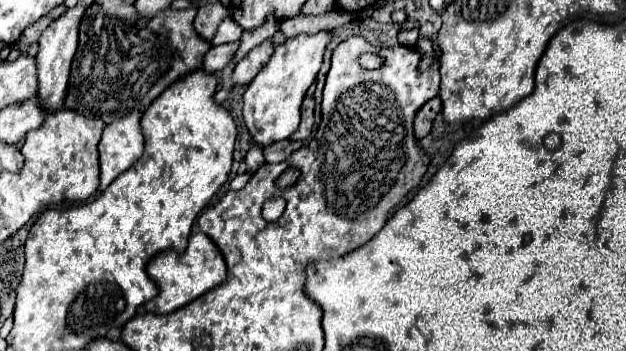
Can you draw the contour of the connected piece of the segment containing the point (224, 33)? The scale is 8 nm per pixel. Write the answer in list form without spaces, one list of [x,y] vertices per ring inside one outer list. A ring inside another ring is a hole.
[[[227,17],[227,19],[219,25],[217,35],[215,35],[215,39],[213,39],[211,43],[213,43],[213,45],[223,45],[223,43],[239,41],[239,39],[241,39],[241,33],[243,33],[243,29],[241,29],[231,17]]]

